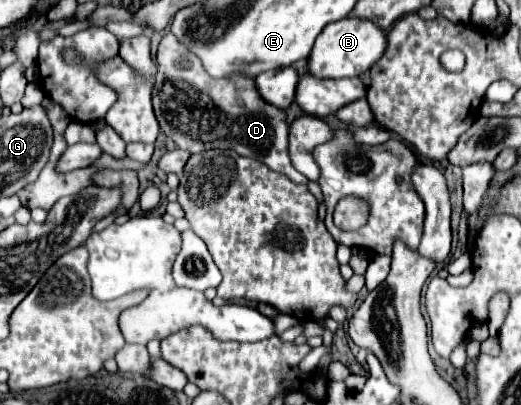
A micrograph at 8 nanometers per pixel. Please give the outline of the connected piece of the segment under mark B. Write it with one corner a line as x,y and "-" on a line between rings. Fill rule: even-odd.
357,16
343,18
343,20
327,24
323,34
319,34
319,38
315,40
315,50
311,52
311,58
309,58
309,72
319,74
319,78
353,78
353,76
361,76
375,62
381,60
385,48
387,48
387,34
375,22
365,20
365,18
357,18

